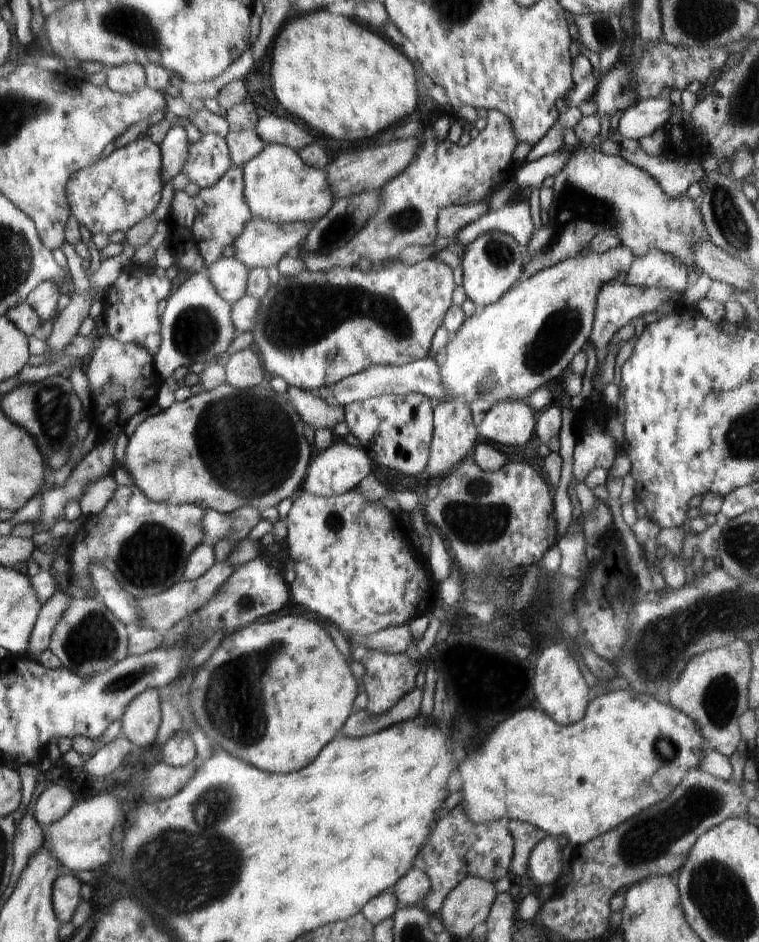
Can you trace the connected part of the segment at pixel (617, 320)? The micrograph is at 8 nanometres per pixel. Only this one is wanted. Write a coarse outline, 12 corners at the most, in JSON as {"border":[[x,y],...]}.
{"border":[[605,283],[596,296],[589,335],[597,359],[621,327],[666,300],[663,289]]}

